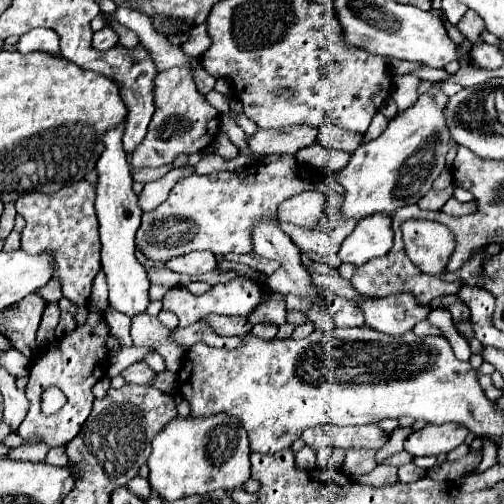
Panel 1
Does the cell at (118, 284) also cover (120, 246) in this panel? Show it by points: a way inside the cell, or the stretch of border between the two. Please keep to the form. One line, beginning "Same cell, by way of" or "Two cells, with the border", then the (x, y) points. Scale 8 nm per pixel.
Same cell, by way of (116, 265)

